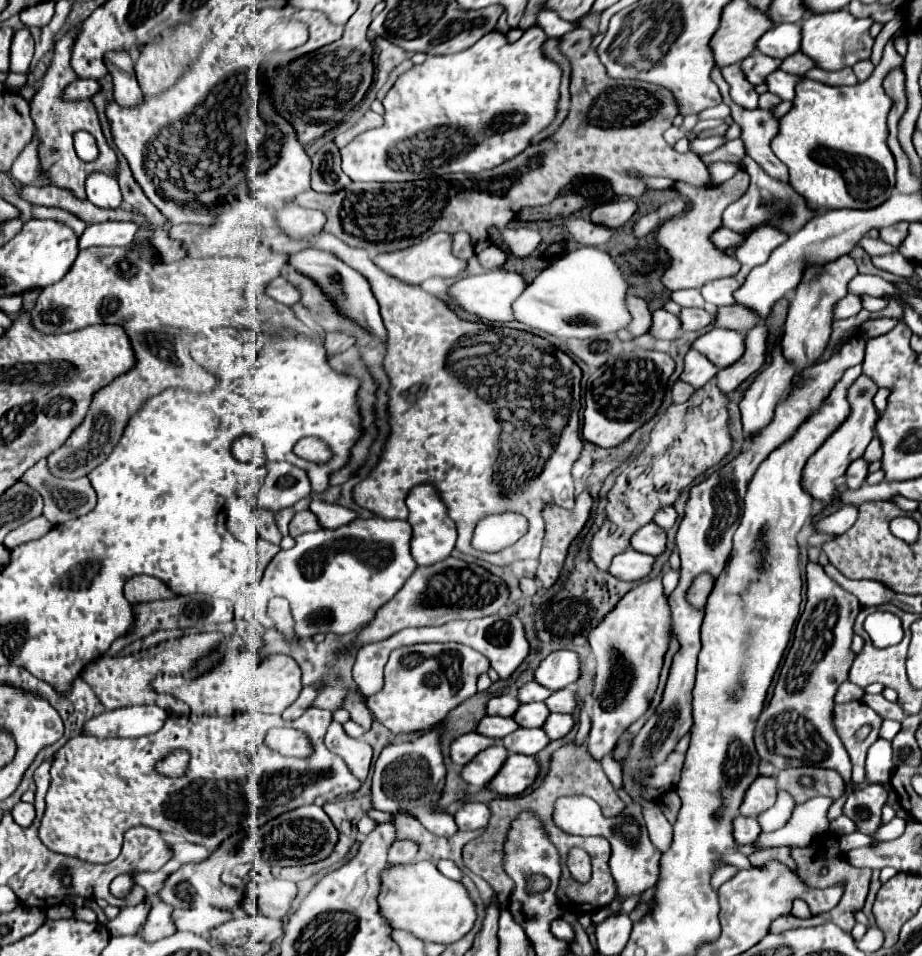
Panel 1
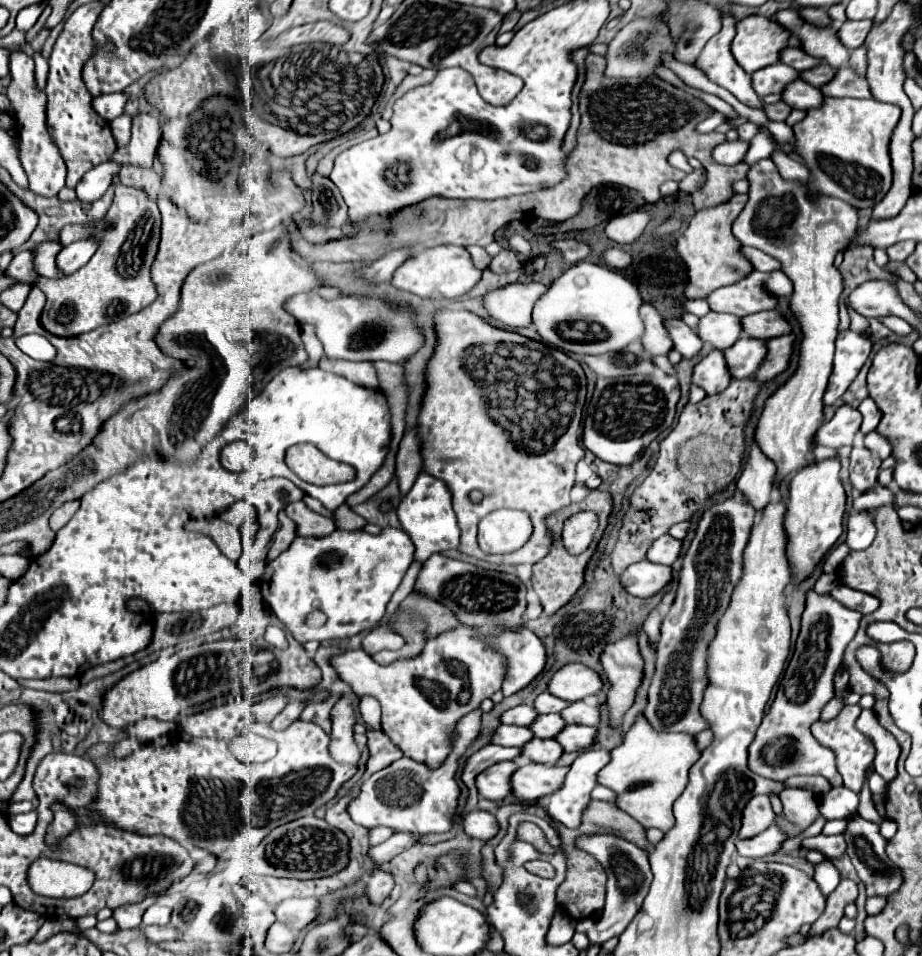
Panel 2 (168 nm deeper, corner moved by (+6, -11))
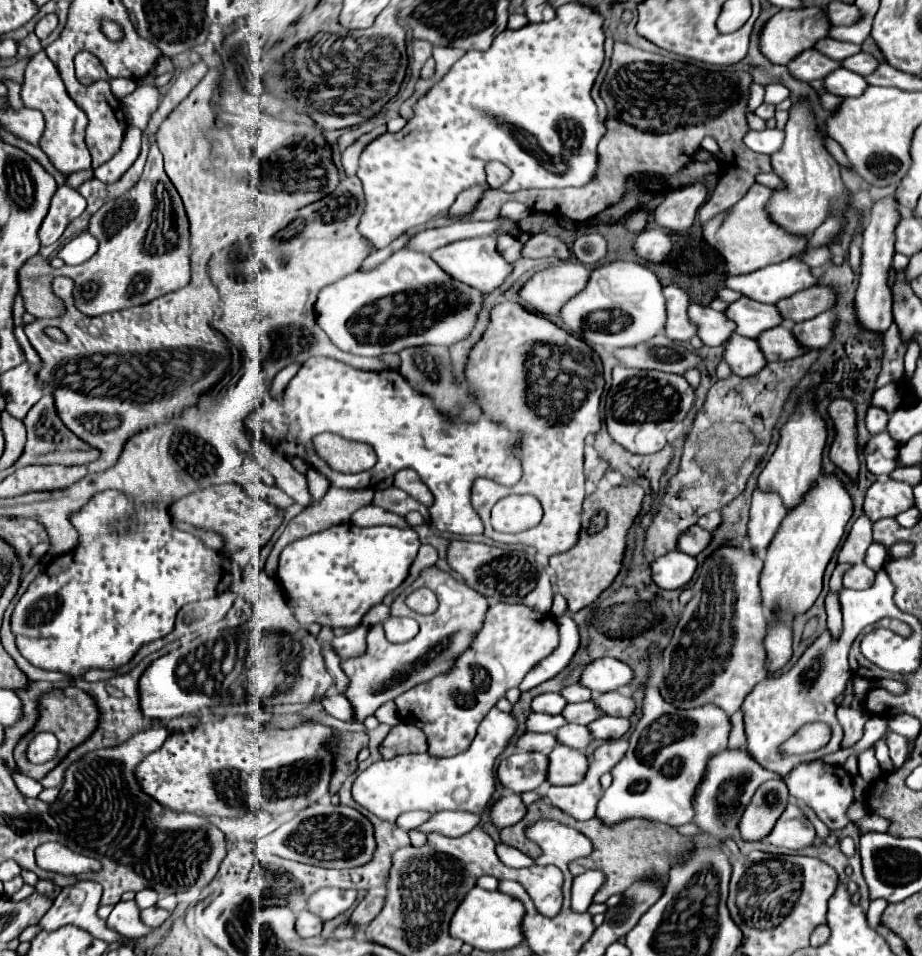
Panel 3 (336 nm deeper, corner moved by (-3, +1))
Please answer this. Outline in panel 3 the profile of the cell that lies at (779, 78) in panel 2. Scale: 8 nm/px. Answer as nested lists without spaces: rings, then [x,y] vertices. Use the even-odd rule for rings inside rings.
[[[802,51],[802,55],[796,55],[790,63],[786,63],[786,69],[792,77],[798,81],[814,81],[814,79],[824,79],[830,71],[838,69],[840,63],[824,57],[818,51]]]

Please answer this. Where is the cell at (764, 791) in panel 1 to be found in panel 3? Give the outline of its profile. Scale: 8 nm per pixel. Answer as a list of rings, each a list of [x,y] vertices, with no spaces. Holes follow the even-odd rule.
[[[766,781],[754,793],[740,819],[740,835],[746,841],[764,839],[788,805],[788,789],[782,781]]]

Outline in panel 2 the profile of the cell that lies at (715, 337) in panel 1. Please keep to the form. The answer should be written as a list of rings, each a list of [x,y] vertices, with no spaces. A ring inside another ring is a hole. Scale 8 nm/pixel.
[[[741,337],[729,351],[725,351],[725,359],[729,359],[729,369],[735,379],[751,377],[767,357],[767,341]]]

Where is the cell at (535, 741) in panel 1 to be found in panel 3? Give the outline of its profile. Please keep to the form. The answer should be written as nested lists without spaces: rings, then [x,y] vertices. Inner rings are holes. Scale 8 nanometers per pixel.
[[[570,723],[562,725],[558,731],[554,731],[554,735],[558,735],[558,743],[580,749],[580,751],[586,749],[586,745],[590,741],[590,733],[582,725],[570,725]]]

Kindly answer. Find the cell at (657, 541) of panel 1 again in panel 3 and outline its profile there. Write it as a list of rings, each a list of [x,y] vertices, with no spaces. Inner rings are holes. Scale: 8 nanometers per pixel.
[[[694,525],[686,533],[678,535],[678,549],[686,555],[698,555],[708,545],[708,541],[710,541],[710,533]]]

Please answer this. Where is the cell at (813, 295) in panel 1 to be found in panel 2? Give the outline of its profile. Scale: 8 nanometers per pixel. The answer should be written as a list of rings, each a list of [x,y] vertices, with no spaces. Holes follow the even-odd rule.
[[[763,159],[755,163],[747,175],[751,189],[749,189],[749,201],[741,215],[733,223],[733,233],[743,245],[757,247],[765,251],[767,255],[773,255],[783,263],[785,275],[793,281],[793,295],[791,295],[791,309],[795,311],[801,329],[803,329],[803,341],[801,341],[801,353],[799,353],[799,369],[795,375],[781,385],[765,403],[765,409],[761,413],[759,425],[757,425],[757,445],[761,453],[771,459],[777,467],[775,485],[789,479],[795,471],[815,463],[815,433],[823,421],[823,395],[827,389],[827,379],[833,369],[833,349],[835,349],[835,337],[837,337],[837,325],[839,325],[839,297],[843,293],[843,279],[839,269],[833,265],[833,259],[839,251],[845,251],[847,245],[853,239],[853,233],[857,229],[857,209],[849,203],[843,203],[841,199],[829,197],[829,195],[809,195],[809,187],[801,181],[787,181],[779,175],[777,165],[771,159]]]

